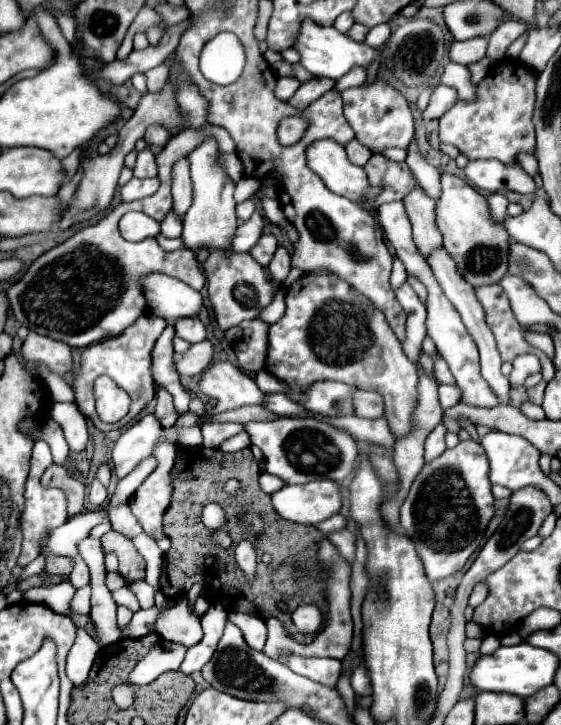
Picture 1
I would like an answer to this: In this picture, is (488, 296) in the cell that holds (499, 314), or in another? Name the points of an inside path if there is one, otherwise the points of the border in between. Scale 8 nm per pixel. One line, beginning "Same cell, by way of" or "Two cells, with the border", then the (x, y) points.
Same cell, by way of (490, 307)

